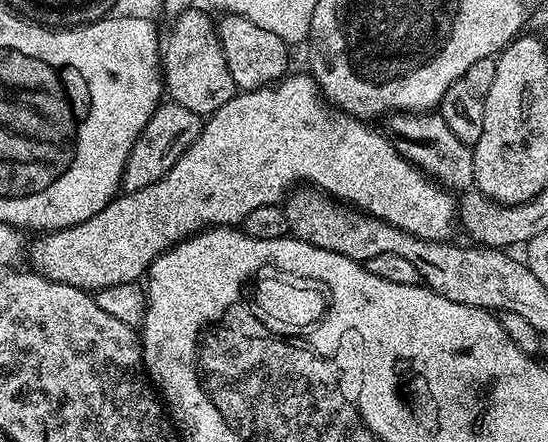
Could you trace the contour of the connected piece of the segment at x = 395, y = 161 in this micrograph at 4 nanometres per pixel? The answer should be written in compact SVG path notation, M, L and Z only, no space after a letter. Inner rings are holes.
M291 72L289 75L283 77L281 81L275 81L273 85L265 85L263 89L248 89L235 92L234 97L228 99L228 103L224 103L224 107L220 107L215 113L211 113L205 118L196 143L192 143L192 147L188 147L188 151L184 151L184 155L180 155L180 159L176 159L174 166L156 183L152 183L140 191L132 191L131 193L123 192L121 195L115 197L114 200L109 201L99 213L92 215L92 219L84 219L84 223L76 223L67 229L55 229L53 231L43 232L41 236L39 236L42 238L40 238L35 245L33 242L28 249L30 261L34 264L31 265L33 272L39 273L42 277L47 277L53 281L68 283L72 287L85 289L87 291L97 291L104 287L112 287L116 283L138 281L139 278L149 270L150 264L152 264L161 253L167 253L170 248L186 240L187 237L192 237L195 233L202 232L203 229L241 226L244 218L247 217L251 211L256 211L256 207L279 204L299 183L309 183L311 186L317 187L321 192L333 197L334 200L341 201L361 212L369 213L371 217L380 219L392 227L400 227L400 231L408 231L412 235L416 235L425 241L450 241L451 238L453 238L454 229L456 233L456 222L458 219L458 201L456 200L455 194L447 189L446 186L438 184L438 182L428 174L421 172L407 157L400 155L400 151L396 151L396 147L392 144L390 138L386 136L385 132L378 130L377 133L377 131L370 126L373 124L352 117L350 114L341 112L327 104L323 98L321 89L318 88L318 84L314 82L314 78L309 72L293 73L294 72ZM390 173L407 173L410 177L415 176L415 183L423 185L426 189L413 189L412 186L406 185L406 181L402 177L390 178Z

